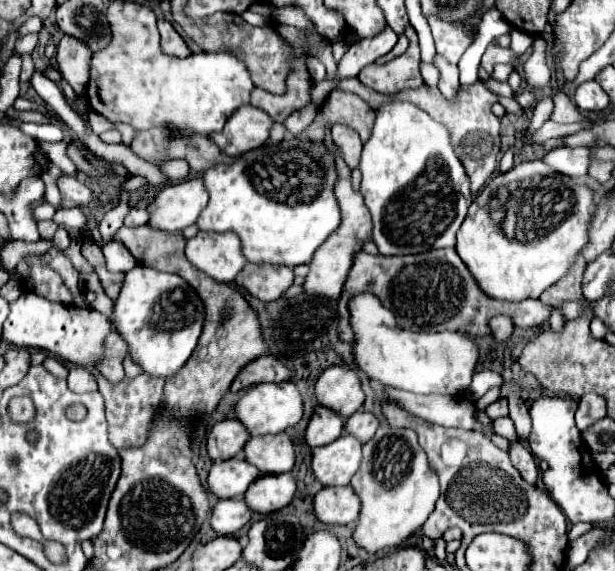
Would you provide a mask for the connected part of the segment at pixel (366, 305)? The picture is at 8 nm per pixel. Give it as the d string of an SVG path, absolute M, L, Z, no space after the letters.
M370 292L357 294L349 302L351 328L355 340L351 344L355 364L375 382L409 390L415 394L465 394L475 374L479 358L471 338L459 332L421 332L413 334L391 322L391 312Z

